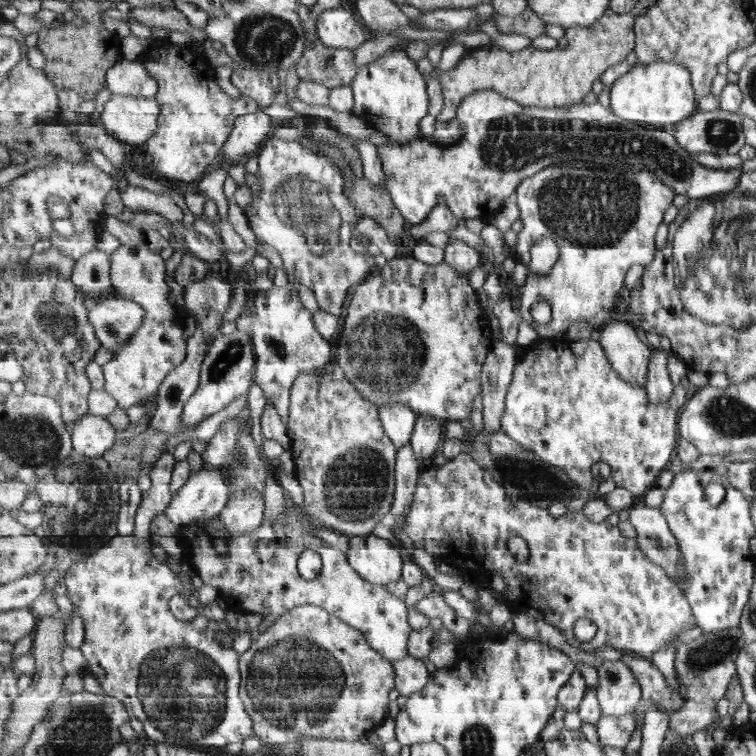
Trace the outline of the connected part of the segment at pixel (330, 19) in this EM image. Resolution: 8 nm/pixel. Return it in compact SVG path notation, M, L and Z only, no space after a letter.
M349 7L323 11L317 24L318 36L330 47L355 51L367 41L367 26L361 25L361 19Z

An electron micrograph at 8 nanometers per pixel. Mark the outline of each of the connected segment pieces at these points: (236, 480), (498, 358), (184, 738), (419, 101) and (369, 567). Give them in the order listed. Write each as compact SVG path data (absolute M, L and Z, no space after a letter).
M232 417L219 426L219 430L210 439L209 447L201 454L204 468L218 468L222 470L224 478L230 484L230 500L233 500L238 490L246 488L258 488L265 492L267 486L268 460L263 460L259 455L259 448L255 444L255 438L251 436L250 424L241 418Z
M495 342L485 359L482 376L482 404L484 428L488 434L502 430L502 418L506 409L506 396L514 378L517 364L515 345Z
M119 534L110 538L107 545L97 549L84 561L79 561L69 569L66 575L67 598L71 601L74 610L81 614L85 624L86 640L83 647L83 657L89 663L89 672L98 681L104 692L112 697L120 698L129 710L133 711L135 717L141 721L146 733L146 740L153 743L167 743L179 747L190 747L194 744L199 746L224 747L235 742L243 743L249 737L255 737L253 720L245 710L243 700L239 698L239 686L241 686L241 672L239 672L239 654L233 648L225 648L219 644L217 638L221 633L233 634L227 622L214 622L207 616L195 617L189 622L177 620L169 608L169 602L175 595L183 595L185 586L183 580L177 578L177 574L167 564L162 564L152 548L150 537L121 536Z
M405 47L388 50L379 60L360 66L351 87L355 98L353 114L364 117L373 129L382 132L396 144L409 145L419 136L421 120L429 115L428 81L427 76L419 72L416 61L408 55Z
M373 533L366 535L349 535L348 559L353 568L373 584L387 586L399 582L404 576L404 553L398 551L386 538L378 538Z

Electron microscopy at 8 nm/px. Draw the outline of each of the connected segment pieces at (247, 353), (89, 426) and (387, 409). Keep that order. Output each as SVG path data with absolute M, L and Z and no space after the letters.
M241 329L230 334L221 333L209 348L207 358L202 364L199 389L185 403L182 424L187 427L195 427L205 418L225 410L231 402L235 402L237 398L241 398L243 394L249 392L255 376L256 354L251 335Z
M85 415L71 425L75 454L102 457L117 440L117 430L106 417Z
M386 403L380 409L384 429L398 449L411 442L418 418L417 413L406 404Z

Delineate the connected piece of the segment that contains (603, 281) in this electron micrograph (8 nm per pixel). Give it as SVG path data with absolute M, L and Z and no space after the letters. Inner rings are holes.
M591 161L567 162L565 166L553 166L541 170L521 182L516 190L516 204L522 221L522 230L518 233L515 258L519 263L531 262L531 250L545 237L553 238L559 246L560 259L551 272L533 273L530 268L524 282L519 288L522 321L533 326L540 338L562 336L572 330L579 321L588 321L595 328L612 320L611 308L615 308L618 295L623 290L623 276L633 268L633 264L648 267L658 253L655 244L657 228L663 222L665 212L673 204L674 191L667 191L663 182L653 172L635 172L629 168L621 169L618 164L601 164ZM544 300L551 306L552 317L545 325L536 324L531 316L531 306Z

